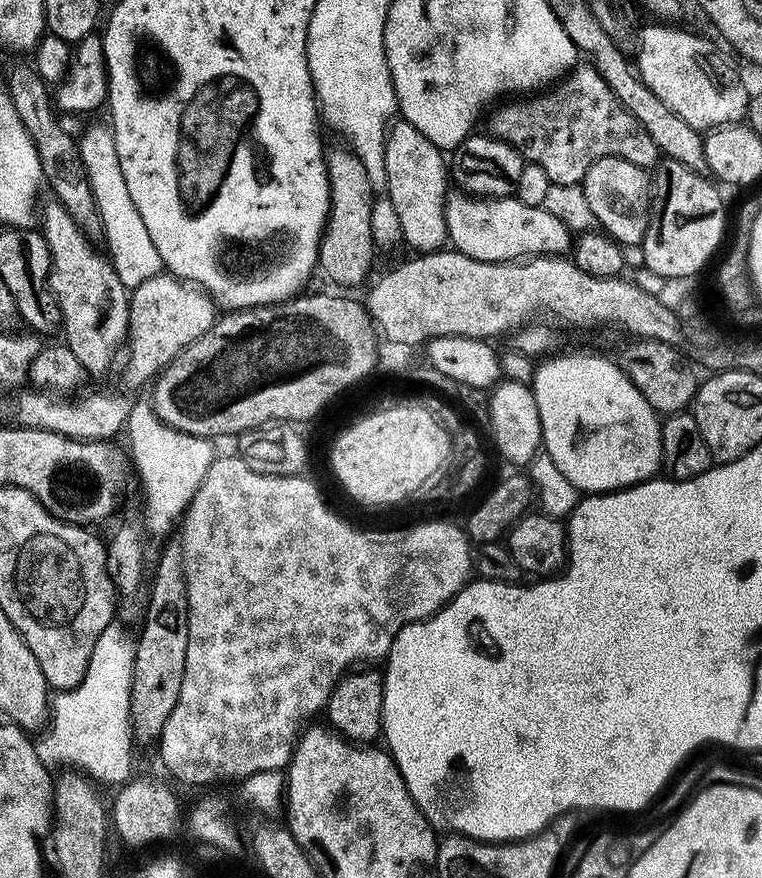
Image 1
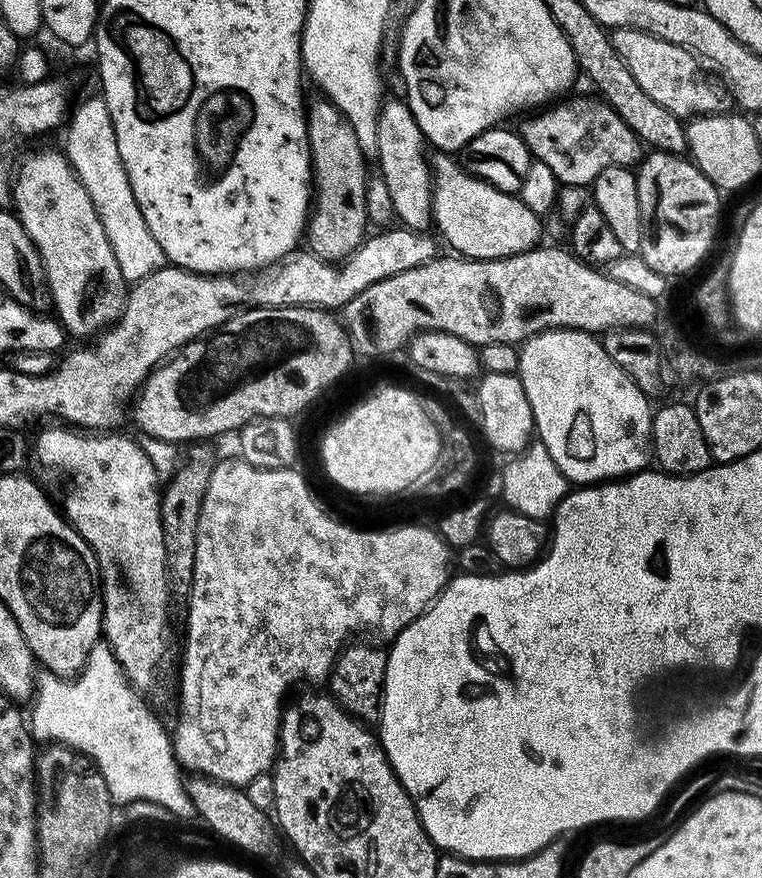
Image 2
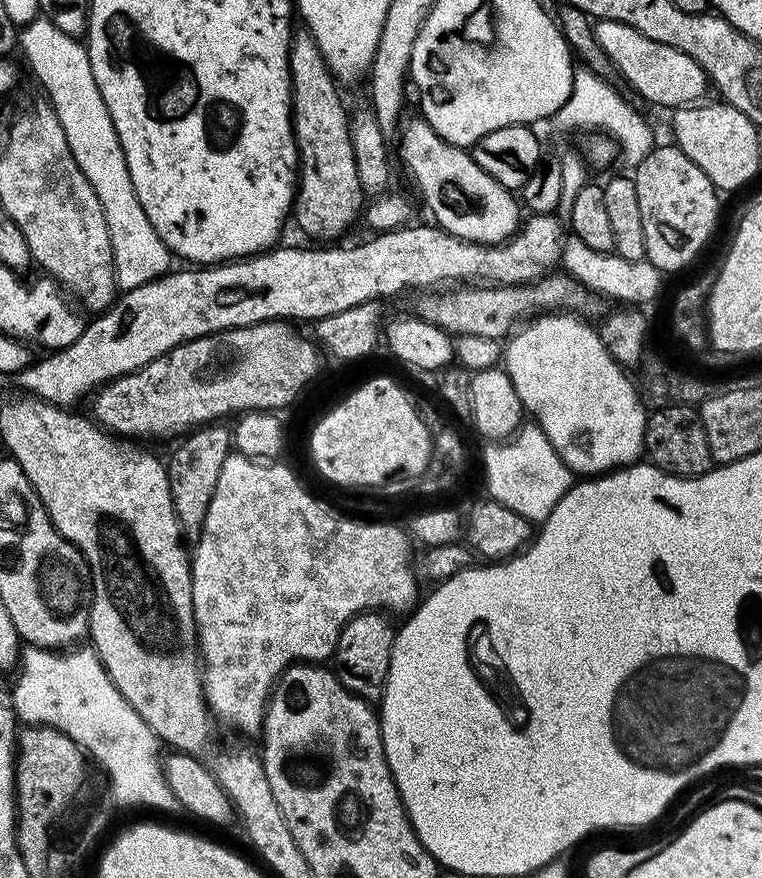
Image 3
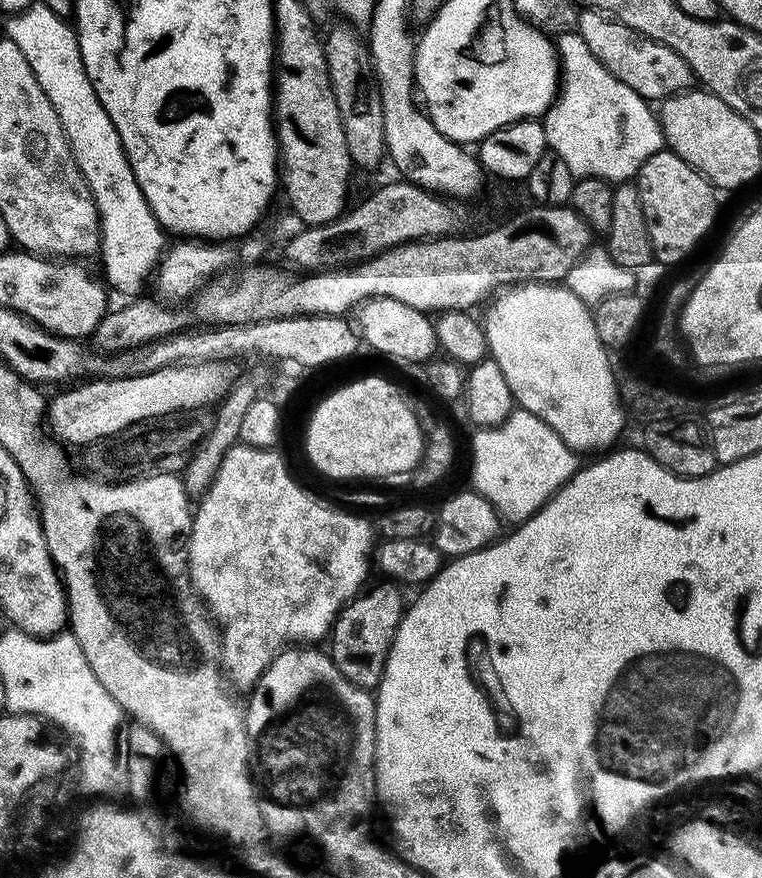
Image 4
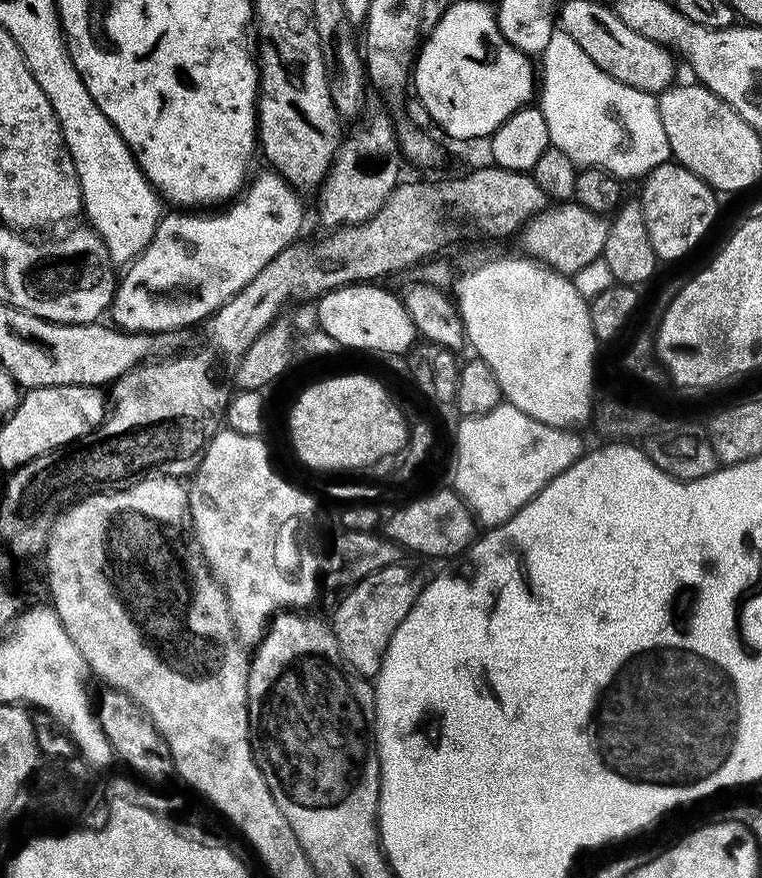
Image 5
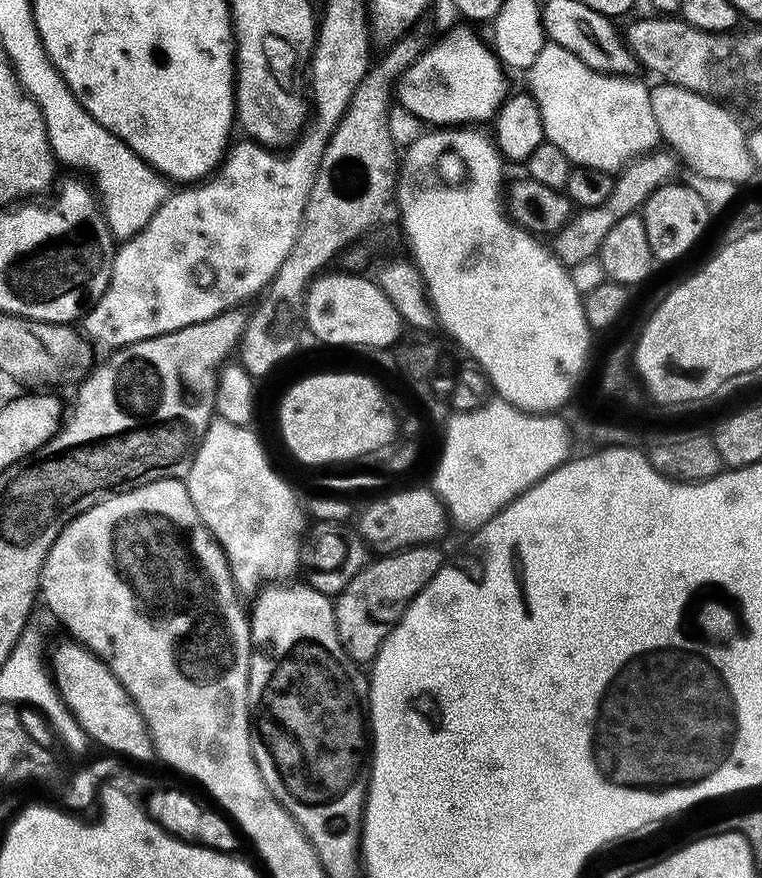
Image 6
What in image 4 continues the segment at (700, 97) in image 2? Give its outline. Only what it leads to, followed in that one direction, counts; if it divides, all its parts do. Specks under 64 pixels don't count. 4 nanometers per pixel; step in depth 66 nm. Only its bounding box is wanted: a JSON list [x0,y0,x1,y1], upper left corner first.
[577,9,693,102]

